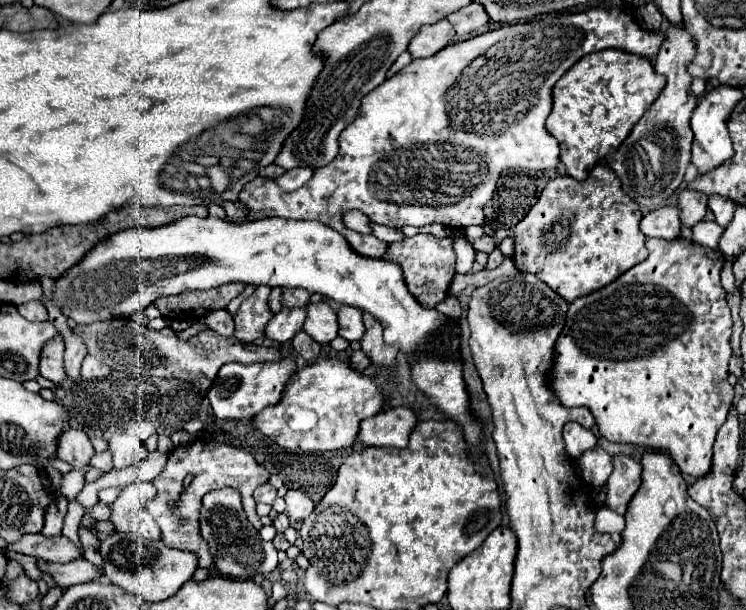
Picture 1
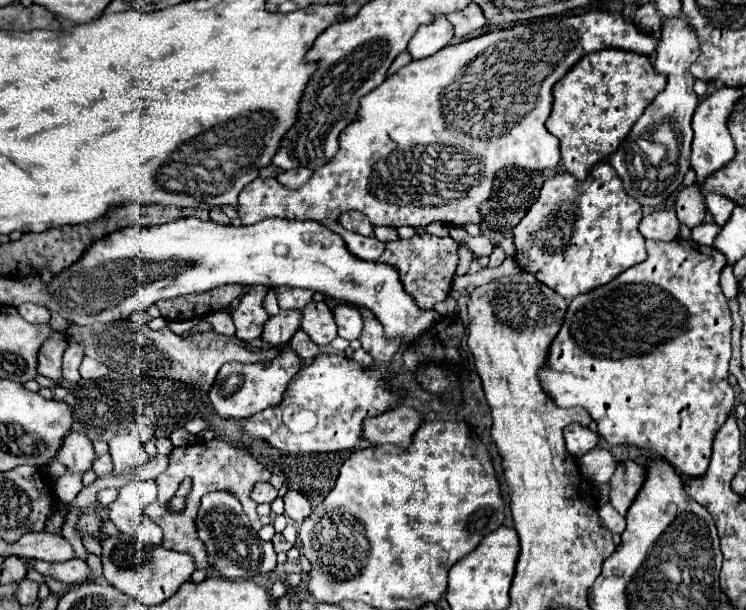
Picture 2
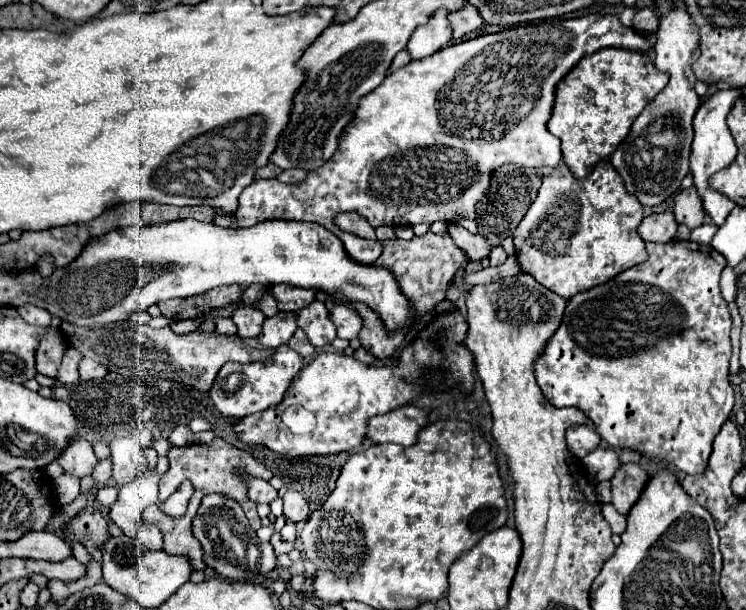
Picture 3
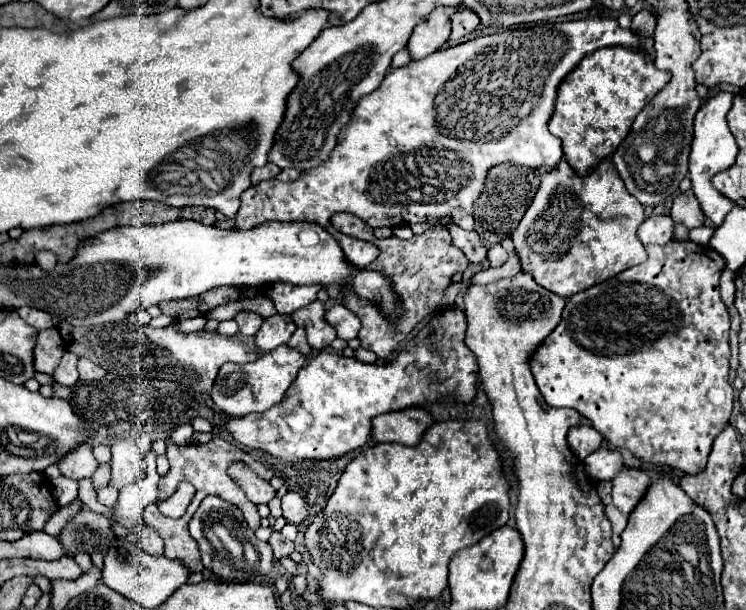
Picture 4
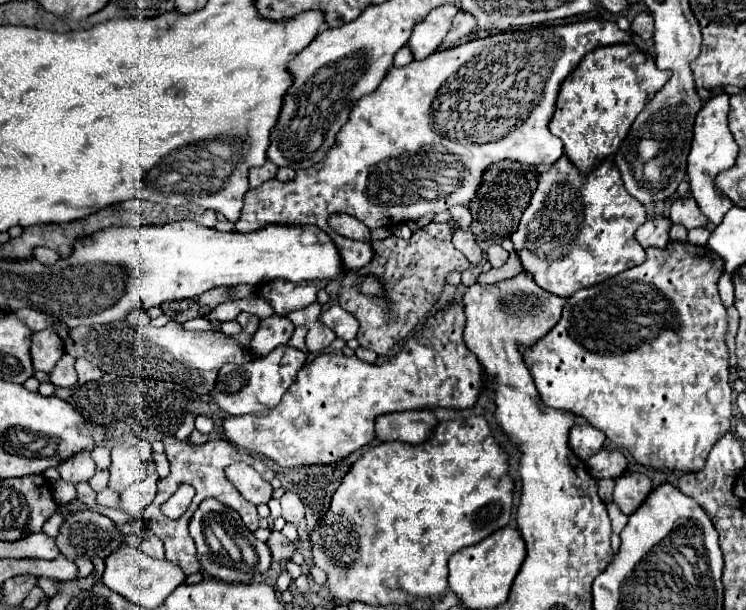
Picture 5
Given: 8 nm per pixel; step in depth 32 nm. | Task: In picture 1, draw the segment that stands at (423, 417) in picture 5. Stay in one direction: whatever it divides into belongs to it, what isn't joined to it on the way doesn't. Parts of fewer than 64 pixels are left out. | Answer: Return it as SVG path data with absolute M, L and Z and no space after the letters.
M400 406L394 410L378 412L368 420L362 420L358 440L364 446L404 448L408 444L408 436L414 426L416 426L414 412Z

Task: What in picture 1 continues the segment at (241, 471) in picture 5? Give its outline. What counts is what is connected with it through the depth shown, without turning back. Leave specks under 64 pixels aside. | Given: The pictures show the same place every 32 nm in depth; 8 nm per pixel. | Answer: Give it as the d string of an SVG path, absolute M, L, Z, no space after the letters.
M262 484L262 488L260 490L256 490L254 492L254 500L256 502L266 502L266 504L274 504L274 500L276 500L276 494L278 494L278 490L272 486L272 484Z

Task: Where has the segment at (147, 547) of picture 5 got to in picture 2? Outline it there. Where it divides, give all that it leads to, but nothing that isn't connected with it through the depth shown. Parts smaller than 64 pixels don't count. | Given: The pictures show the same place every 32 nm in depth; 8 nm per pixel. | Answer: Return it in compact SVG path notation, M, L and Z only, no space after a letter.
M146 514L138 516L138 526L136 526L136 536L142 540L142 542L152 542L152 544L160 544L162 542L162 532L160 528L156 526L154 520L148 520Z

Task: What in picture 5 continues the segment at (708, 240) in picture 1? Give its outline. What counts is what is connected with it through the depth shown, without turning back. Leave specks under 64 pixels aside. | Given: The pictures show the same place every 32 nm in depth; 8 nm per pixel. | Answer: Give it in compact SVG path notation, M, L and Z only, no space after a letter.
M694 228L694 230L688 232L688 242L690 244L704 246L708 242L708 238L710 238L710 230L706 230L706 228Z

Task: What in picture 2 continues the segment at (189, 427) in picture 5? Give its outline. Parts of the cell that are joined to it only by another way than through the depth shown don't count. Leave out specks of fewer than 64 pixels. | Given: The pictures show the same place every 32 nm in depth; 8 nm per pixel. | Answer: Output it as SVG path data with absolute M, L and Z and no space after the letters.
M184 427L174 430L169 438L174 447L187 446L197 441L197 437L189 433Z

